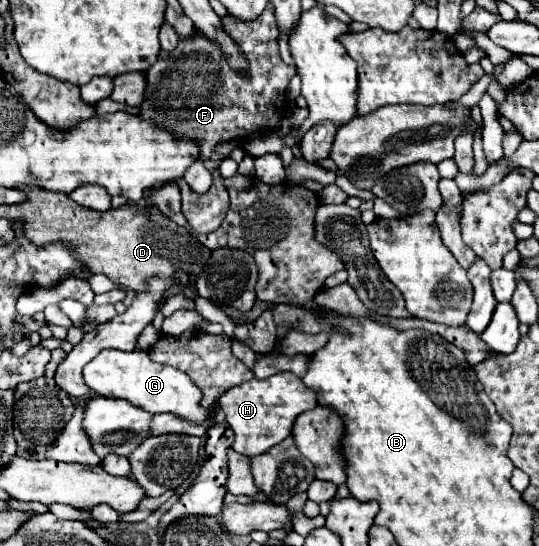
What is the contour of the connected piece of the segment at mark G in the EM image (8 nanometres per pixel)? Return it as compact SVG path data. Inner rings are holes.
M103 350L95 360L85 366L85 384L99 396L131 400L131 404L141 404L151 414L173 412L185 420L191 420L193 424L199 424L209 416L209 412L199 406L201 392L189 380L189 376L173 366L153 362L145 350Z

